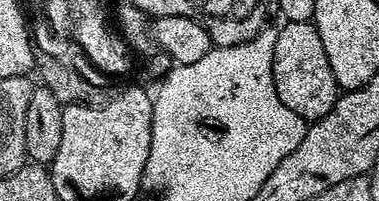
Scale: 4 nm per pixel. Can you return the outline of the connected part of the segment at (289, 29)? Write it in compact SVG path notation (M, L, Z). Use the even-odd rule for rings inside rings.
M313 21L286 22L278 30L276 48L272 56L272 76L276 84L276 96L284 104L284 108L292 108L296 116L303 118L307 124L318 121L319 118L328 116L340 96L340 87L336 76L332 76L332 64L328 64L328 52L324 52L324 43L320 40L320 32Z

